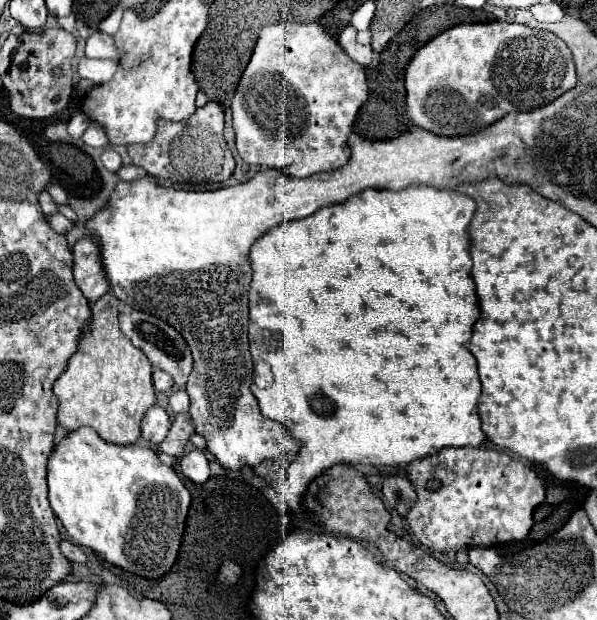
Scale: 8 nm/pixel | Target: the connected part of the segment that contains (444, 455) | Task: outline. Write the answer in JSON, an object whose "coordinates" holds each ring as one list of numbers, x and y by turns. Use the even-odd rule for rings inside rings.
{"coordinates":[[447,447,447,449,441,449,439,453,431,455,431,457,425,457,425,459,421,459,421,461,413,461,411,465,407,465,407,477,413,481,415,491,417,491,417,503,415,503,415,507,409,511,407,523,409,523,409,527,413,529,415,537,417,537,423,545,427,545,433,553,445,553,445,551,449,551,449,549,457,551,457,549,461,549,461,547,465,547,465,545,499,545,499,543,507,543,507,541,523,541,523,539,529,535,531,527,533,527,533,511,535,511,535,507,545,501,545,487,543,487,541,479,537,477,537,473,535,473,531,467,527,467,523,461,519,461,519,459,507,455,507,453,501,453,501,451,495,451,495,449,487,449,487,447,477,447,477,449,475,449,475,447,461,447,461,449],[431,479,437,479,437,481,441,483,441,487,435,489,435,491,433,491,433,489,427,489,427,481,431,481]]}

